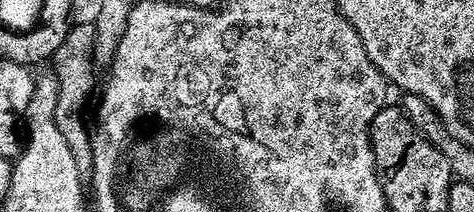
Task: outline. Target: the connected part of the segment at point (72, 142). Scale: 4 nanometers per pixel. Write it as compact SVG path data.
M73 26L65 34L65 42L61 42L61 46L57 46L53 57L53 65L55 64L53 74L57 78L57 90L59 91L57 110L55 111L57 130L61 130L61 138L65 138L65 142L73 154L73 162L77 162L79 175L84 178L90 177L91 168L94 166L94 154L91 148L93 132L88 121L87 124L83 121L83 111L86 110L91 95L93 95L93 100L97 92L97 84L95 88L97 65L94 60L94 42L94 27Z

